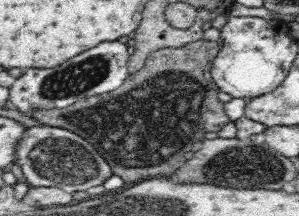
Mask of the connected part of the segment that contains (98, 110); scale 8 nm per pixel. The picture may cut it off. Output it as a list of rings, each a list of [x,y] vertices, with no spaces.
[[[202,39],[180,48],[163,48],[151,52],[144,66],[139,71],[129,73],[117,90],[78,100],[67,108],[36,109],[26,115],[39,124],[71,130],[84,138],[111,165],[113,174],[123,178],[127,185],[128,182],[170,174],[184,164],[184,154],[191,152],[194,144],[202,142],[206,132],[218,132],[231,122],[224,103],[220,101],[219,87],[206,68],[206,63],[215,58],[220,47],[219,41]]]

